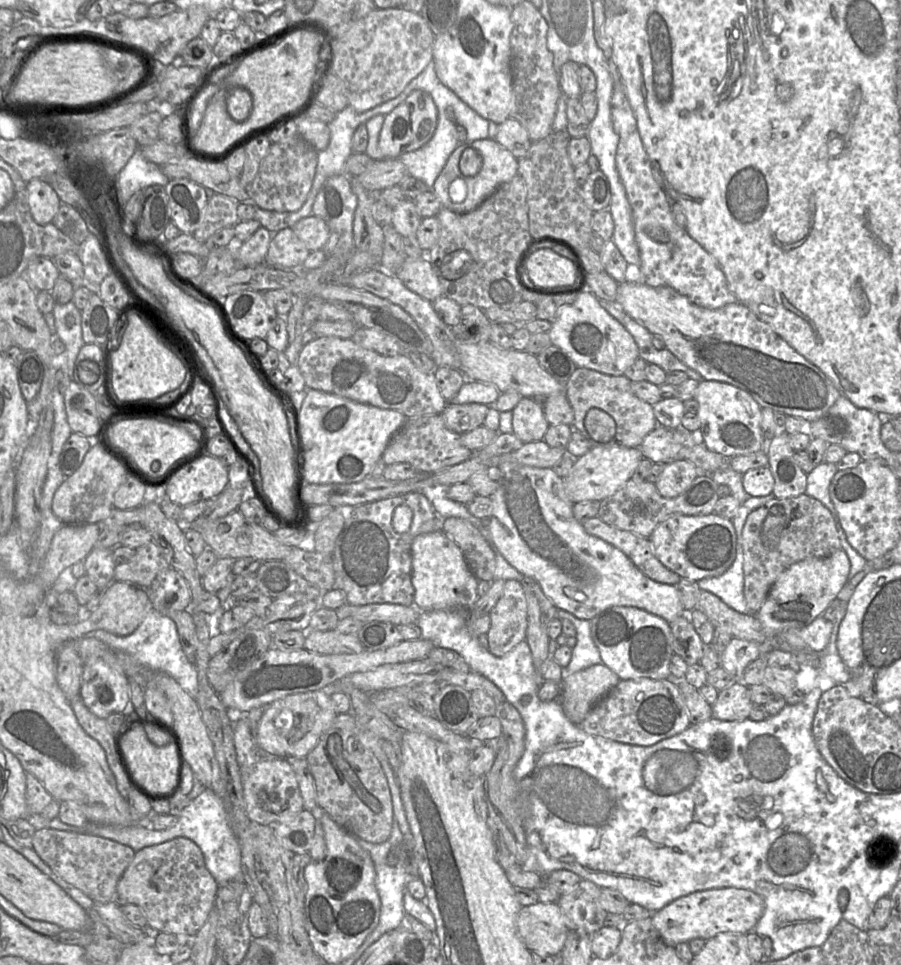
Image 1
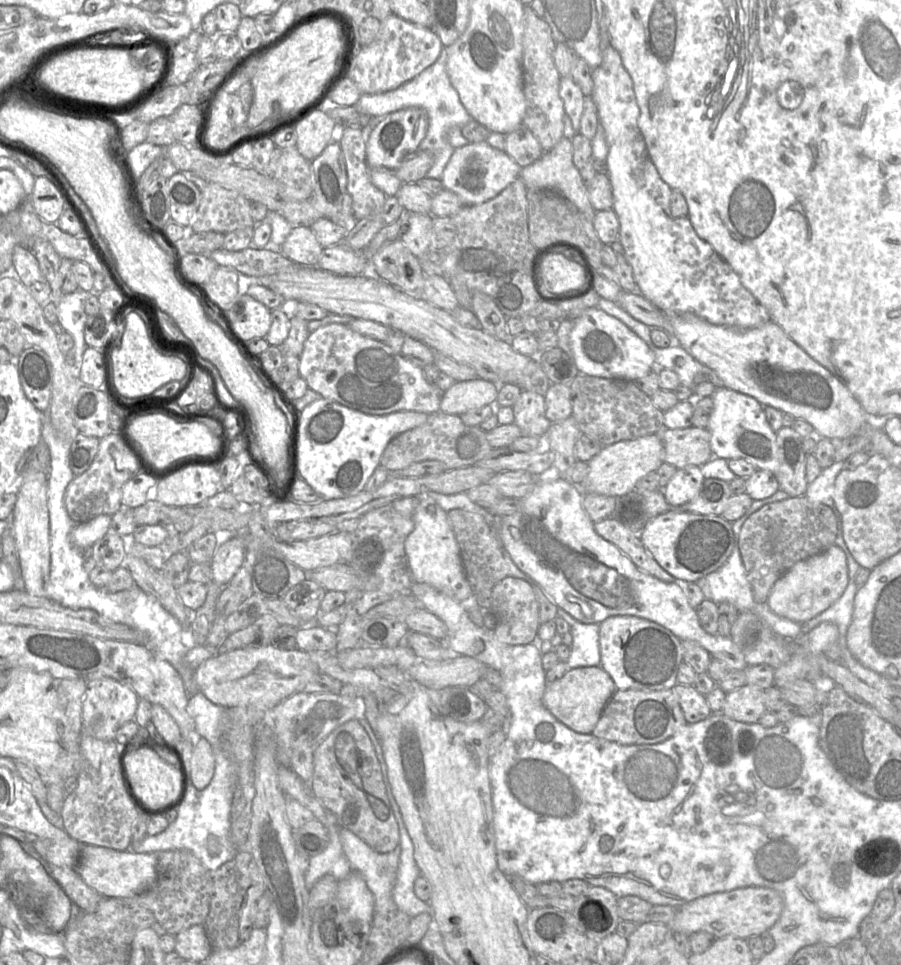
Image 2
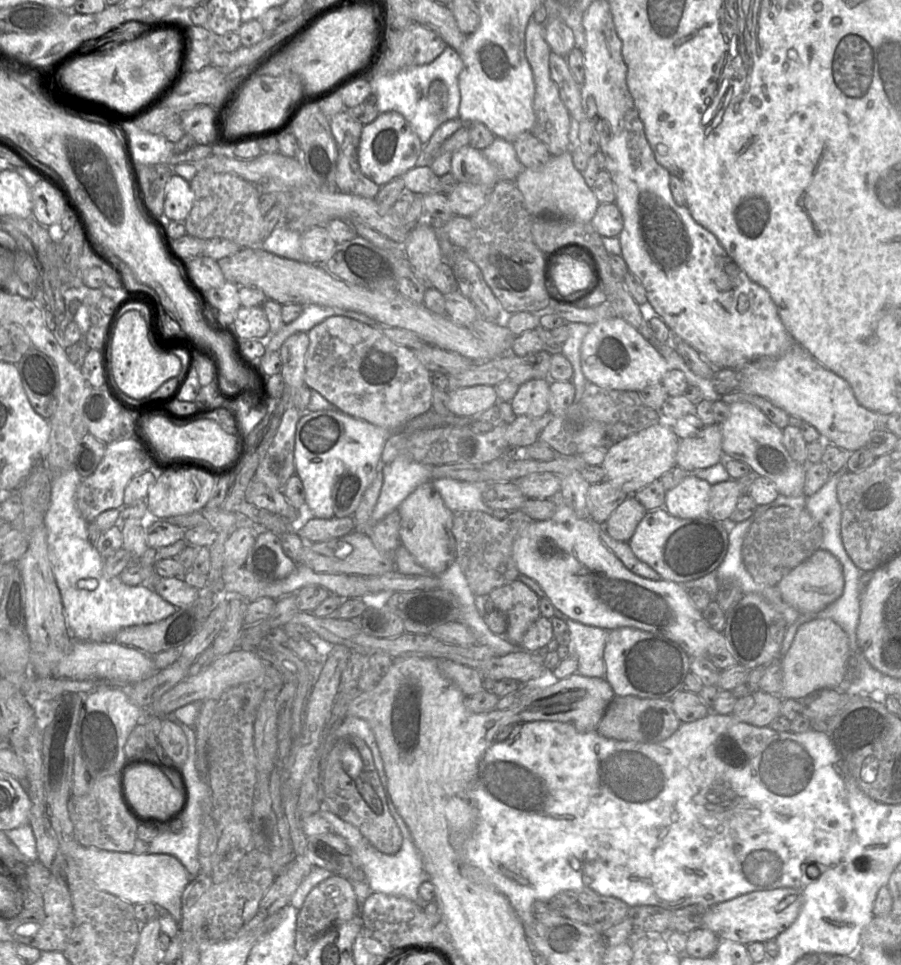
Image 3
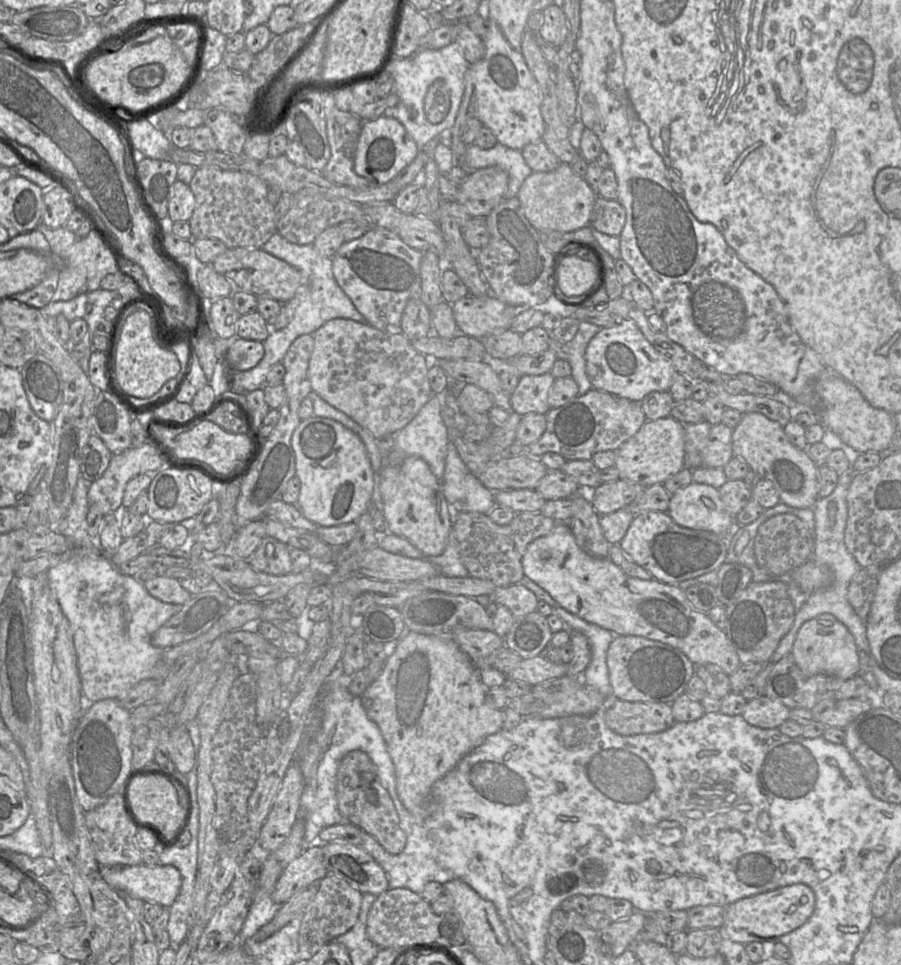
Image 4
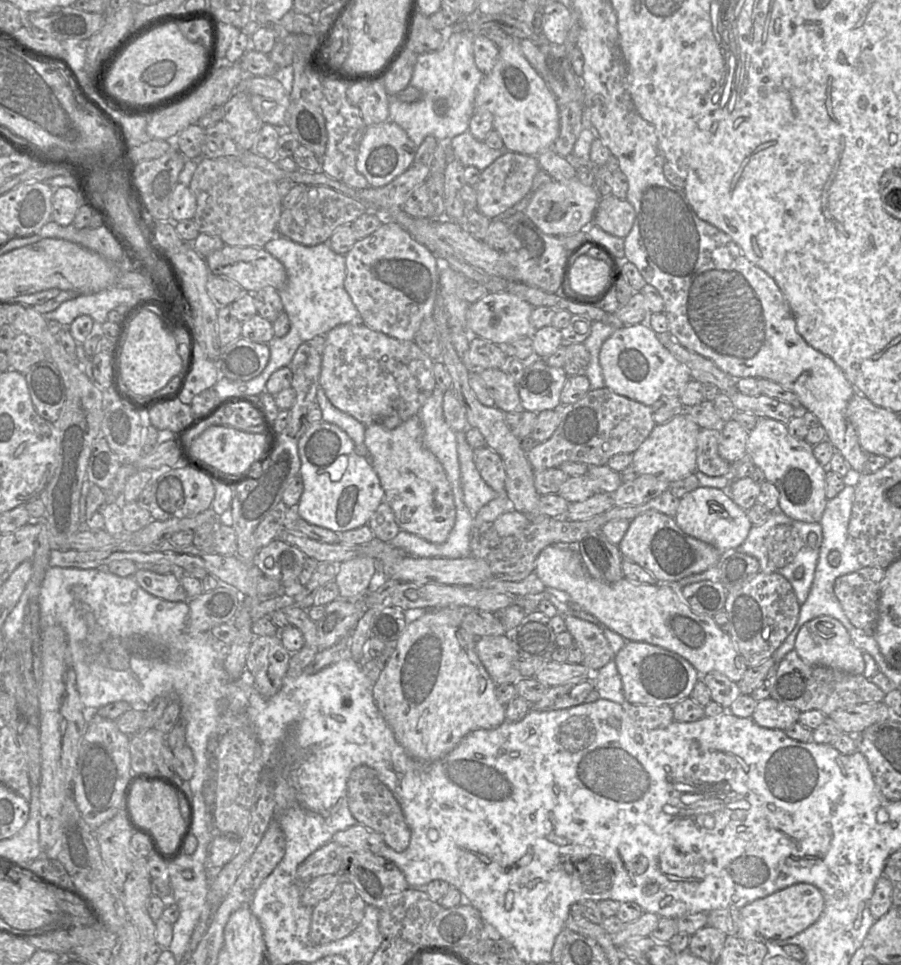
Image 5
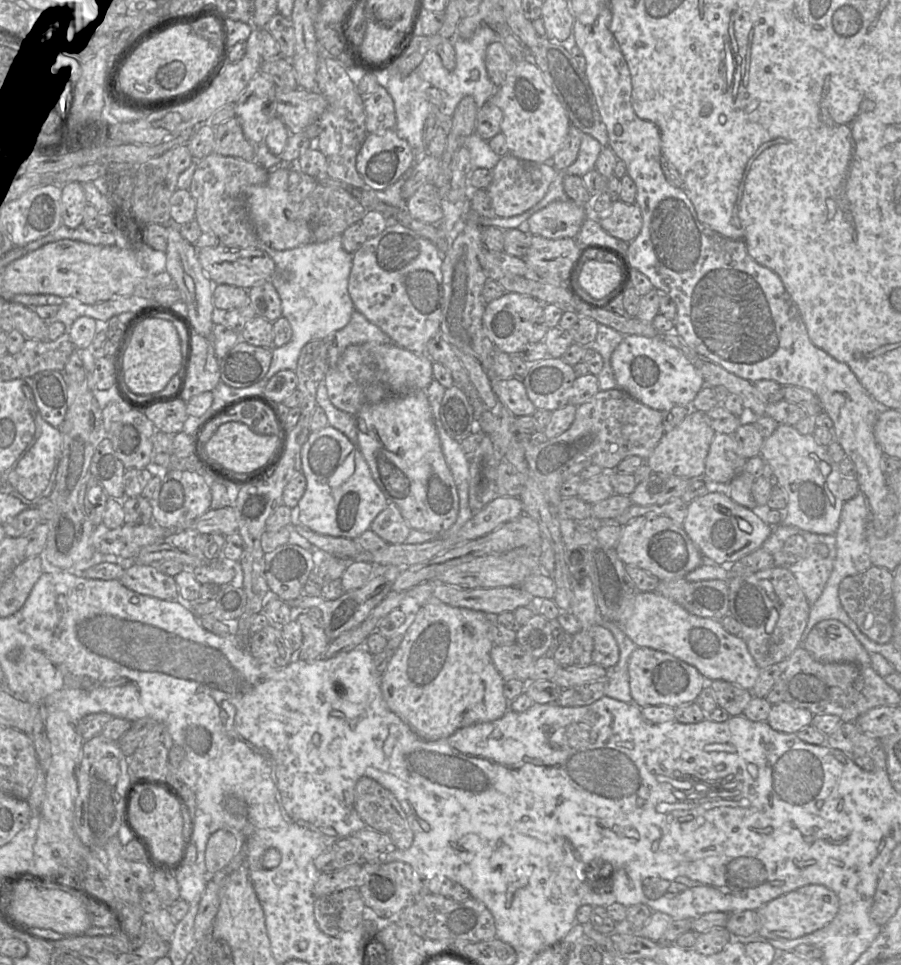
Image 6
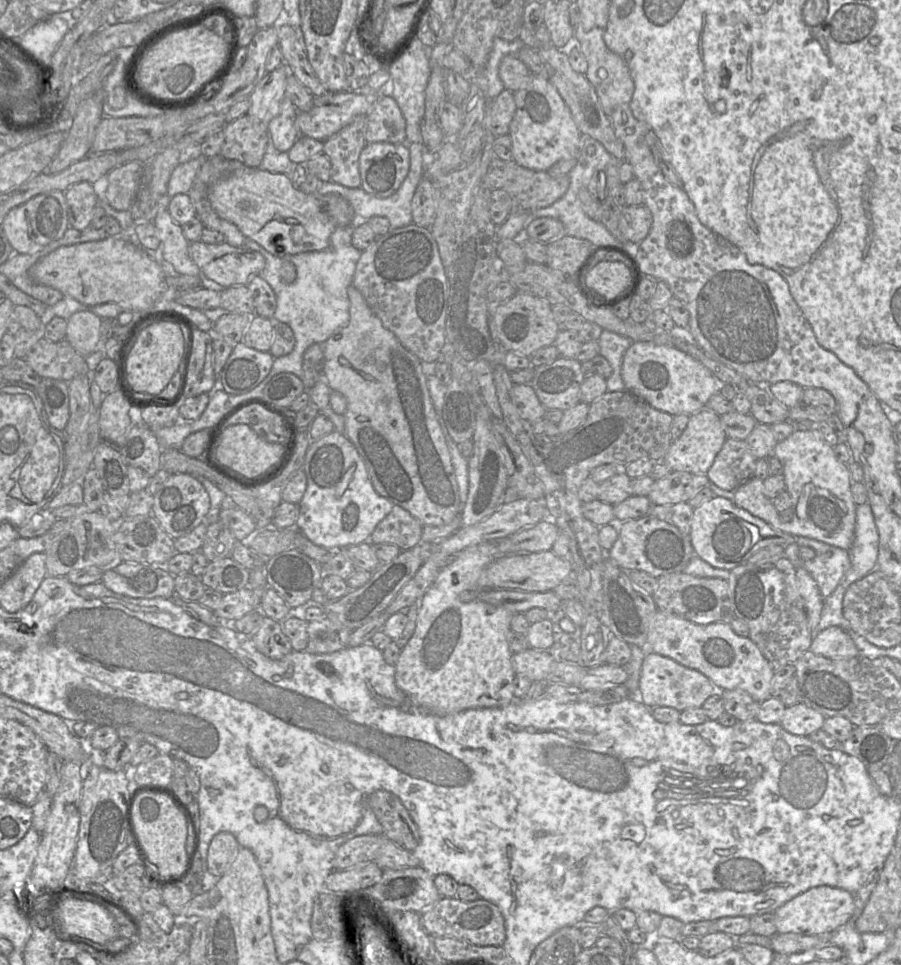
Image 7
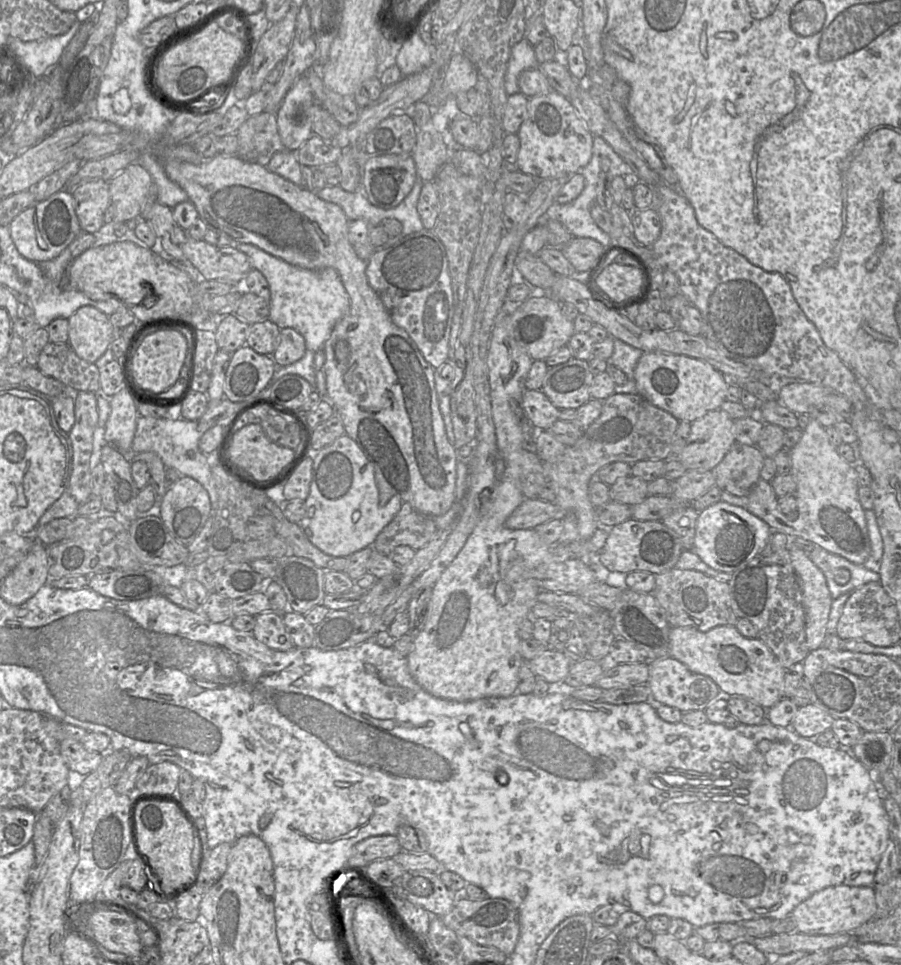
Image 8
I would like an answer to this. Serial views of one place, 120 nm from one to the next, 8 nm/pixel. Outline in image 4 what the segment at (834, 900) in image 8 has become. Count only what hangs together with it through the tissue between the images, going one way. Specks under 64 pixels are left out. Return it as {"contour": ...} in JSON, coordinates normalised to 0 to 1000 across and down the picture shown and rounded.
{"contour":[[[891,915],[879,916],[860,922],[824,931],[806,940],[801,964],[807,972],[826,979],[832,976],[853,978],[865,971],[890,960],[905,941],[905,926]]]}

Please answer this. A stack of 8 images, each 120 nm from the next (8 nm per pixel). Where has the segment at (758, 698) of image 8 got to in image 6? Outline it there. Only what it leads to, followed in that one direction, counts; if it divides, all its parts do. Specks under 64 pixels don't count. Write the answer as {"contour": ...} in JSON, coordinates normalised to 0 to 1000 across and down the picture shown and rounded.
{"contour":[[[709,612],[685,648],[707,670],[741,677],[770,690],[786,706],[804,705],[832,715],[842,701],[844,693],[828,666],[807,655],[800,642],[771,638],[728,612]]]}

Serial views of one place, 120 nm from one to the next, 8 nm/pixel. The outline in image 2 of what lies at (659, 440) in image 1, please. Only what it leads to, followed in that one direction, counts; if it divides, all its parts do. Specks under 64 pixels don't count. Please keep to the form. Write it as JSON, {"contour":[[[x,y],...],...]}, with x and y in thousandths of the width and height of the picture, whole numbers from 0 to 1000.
{"contour":[[[738,444],[733,452],[737,463],[737,479],[751,486],[762,483],[779,483],[791,475],[788,463],[788,448],[785,444]]]}

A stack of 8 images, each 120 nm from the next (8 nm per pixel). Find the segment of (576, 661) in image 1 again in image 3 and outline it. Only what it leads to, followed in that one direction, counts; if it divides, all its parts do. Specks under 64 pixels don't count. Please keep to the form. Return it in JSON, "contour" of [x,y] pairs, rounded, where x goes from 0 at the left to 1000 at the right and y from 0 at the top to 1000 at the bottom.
{"contour":[[[617,630],[615,638],[630,648],[634,672],[642,681],[640,696],[651,702],[671,703],[670,673],[676,654],[638,644]]]}

